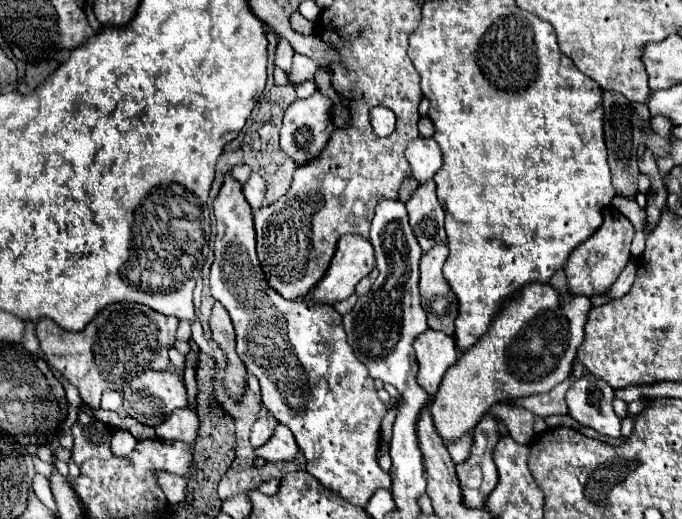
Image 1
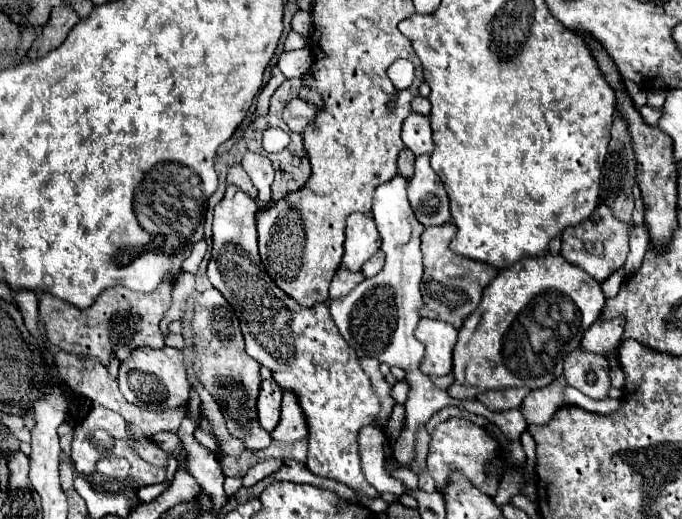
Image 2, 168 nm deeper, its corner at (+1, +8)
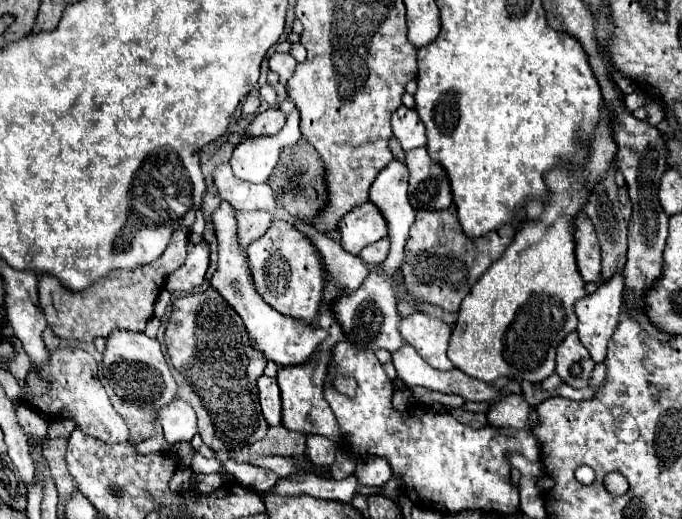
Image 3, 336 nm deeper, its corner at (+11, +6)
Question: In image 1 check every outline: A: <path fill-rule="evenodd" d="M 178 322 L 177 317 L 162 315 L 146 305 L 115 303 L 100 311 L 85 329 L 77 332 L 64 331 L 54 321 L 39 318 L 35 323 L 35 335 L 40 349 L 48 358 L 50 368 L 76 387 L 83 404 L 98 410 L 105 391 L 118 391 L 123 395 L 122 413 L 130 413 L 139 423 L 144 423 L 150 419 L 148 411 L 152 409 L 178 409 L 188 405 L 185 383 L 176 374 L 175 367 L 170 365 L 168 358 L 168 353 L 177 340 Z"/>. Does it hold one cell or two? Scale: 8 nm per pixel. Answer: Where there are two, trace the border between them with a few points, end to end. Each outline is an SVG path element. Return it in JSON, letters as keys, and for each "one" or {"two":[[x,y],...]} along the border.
{"A":{"two":[[170,365],[161,370],[146,368],[140,374],[127,381],[123,386],[122,392]]}}

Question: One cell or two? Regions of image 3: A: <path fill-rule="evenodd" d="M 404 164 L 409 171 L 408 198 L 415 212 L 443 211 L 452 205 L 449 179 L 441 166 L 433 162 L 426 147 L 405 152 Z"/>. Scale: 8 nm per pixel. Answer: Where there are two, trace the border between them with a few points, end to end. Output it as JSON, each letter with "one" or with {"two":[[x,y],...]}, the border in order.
{"A":"one"}

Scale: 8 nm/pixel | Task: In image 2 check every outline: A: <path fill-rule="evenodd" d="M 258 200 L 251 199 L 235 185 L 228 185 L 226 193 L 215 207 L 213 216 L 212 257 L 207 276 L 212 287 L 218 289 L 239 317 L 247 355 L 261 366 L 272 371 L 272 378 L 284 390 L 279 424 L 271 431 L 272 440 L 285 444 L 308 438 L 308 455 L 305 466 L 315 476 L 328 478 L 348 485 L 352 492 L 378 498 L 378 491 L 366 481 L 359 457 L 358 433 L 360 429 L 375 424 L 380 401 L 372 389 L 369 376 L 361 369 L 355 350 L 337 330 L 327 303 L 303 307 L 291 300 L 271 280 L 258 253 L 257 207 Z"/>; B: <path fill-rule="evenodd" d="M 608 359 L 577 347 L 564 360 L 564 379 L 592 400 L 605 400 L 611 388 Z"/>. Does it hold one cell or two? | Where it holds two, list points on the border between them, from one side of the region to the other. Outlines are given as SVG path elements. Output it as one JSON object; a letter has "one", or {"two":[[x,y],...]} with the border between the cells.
{"A":{"two":[[284,391],[291,391],[298,399],[299,407],[306,421],[308,437]]},"B":"one"}

